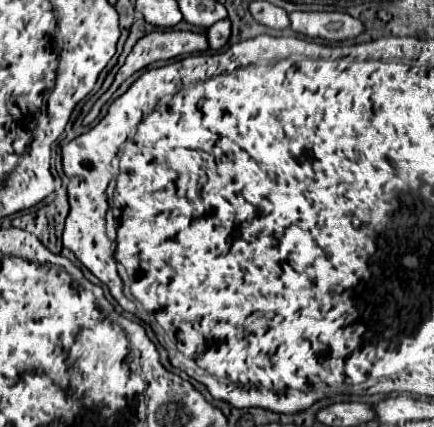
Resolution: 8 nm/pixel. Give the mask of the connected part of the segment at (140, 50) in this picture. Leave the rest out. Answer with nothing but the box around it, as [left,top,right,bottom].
[83,32,208,125]

